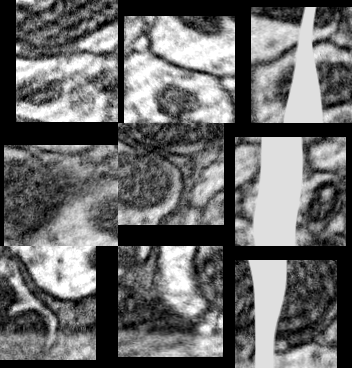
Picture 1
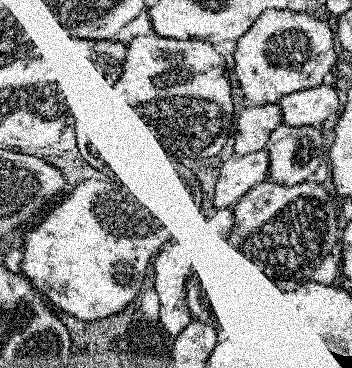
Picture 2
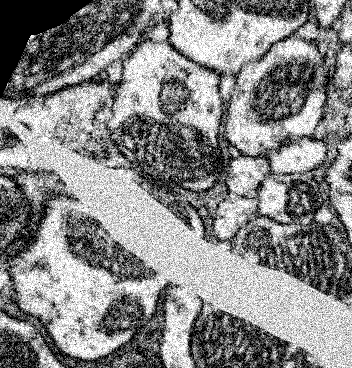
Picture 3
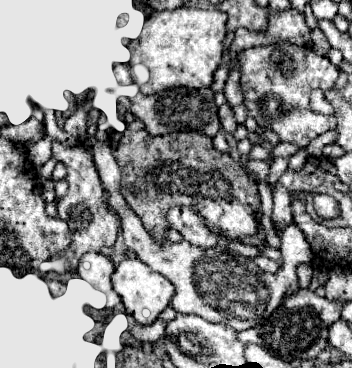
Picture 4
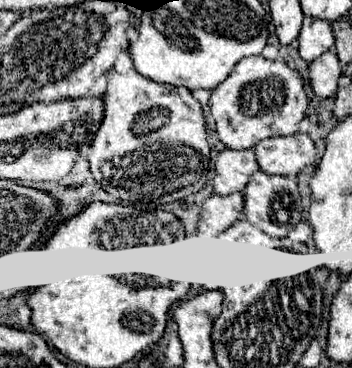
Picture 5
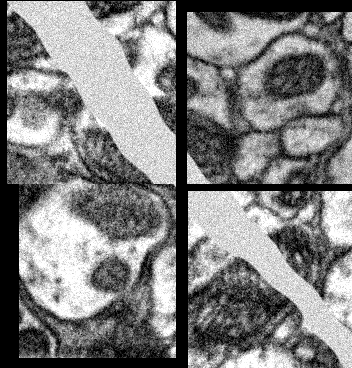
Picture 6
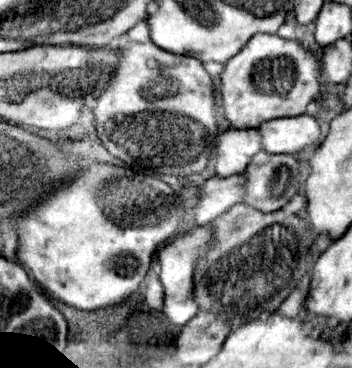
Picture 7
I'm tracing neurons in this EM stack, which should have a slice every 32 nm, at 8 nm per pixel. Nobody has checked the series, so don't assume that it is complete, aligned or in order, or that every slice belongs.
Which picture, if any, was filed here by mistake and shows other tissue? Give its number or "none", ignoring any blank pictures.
4

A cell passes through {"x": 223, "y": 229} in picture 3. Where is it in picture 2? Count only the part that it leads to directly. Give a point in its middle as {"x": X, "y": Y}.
{"x": 239, "y": 175}

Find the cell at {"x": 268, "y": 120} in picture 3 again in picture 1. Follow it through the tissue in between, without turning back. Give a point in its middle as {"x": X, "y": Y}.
{"x": 335, "y": 87}

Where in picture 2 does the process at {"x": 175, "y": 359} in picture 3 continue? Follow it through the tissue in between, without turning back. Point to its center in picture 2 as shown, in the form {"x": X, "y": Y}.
{"x": 173, "y": 268}

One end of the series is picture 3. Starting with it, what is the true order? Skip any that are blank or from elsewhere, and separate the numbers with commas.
3, 1, 6, 5, 7, 2

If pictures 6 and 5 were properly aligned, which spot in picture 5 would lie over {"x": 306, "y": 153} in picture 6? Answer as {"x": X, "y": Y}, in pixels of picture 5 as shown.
{"x": 283, "y": 173}

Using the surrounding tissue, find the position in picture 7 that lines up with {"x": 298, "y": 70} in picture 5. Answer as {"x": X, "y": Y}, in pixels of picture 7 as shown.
{"x": 310, "y": 53}

